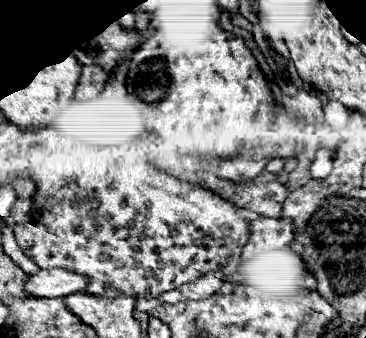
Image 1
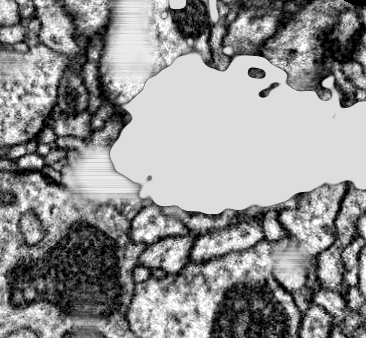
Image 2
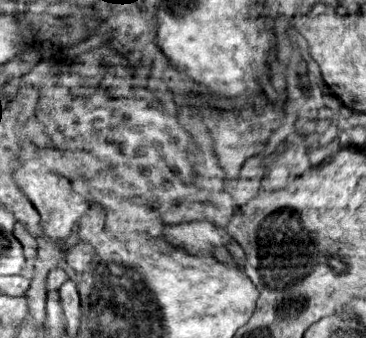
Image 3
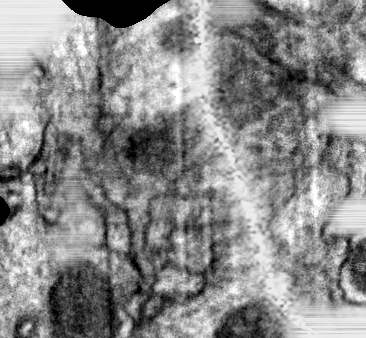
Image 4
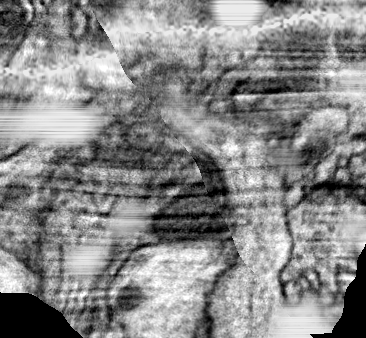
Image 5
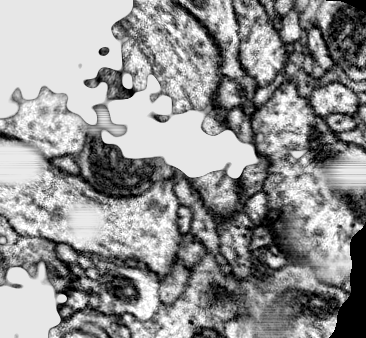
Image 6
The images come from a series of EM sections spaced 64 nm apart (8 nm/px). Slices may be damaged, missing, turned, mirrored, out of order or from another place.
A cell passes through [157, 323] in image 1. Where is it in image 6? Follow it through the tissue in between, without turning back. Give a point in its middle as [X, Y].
[337, 122]

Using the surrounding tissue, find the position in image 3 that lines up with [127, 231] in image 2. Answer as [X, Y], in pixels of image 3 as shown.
[244, 215]

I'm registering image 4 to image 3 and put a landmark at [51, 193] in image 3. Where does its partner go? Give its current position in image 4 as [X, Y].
[307, 211]

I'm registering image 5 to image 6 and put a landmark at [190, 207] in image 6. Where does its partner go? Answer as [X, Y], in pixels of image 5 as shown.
[206, 103]

